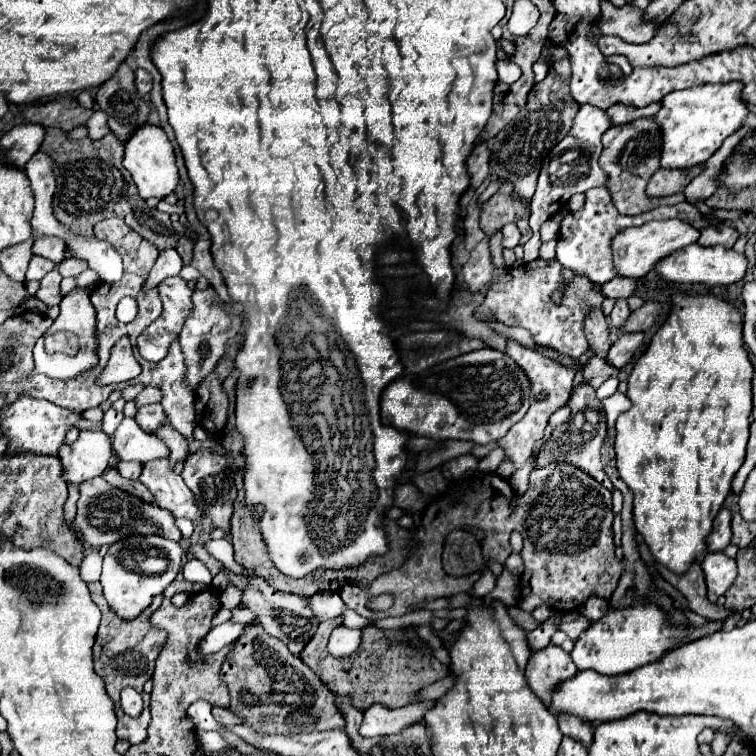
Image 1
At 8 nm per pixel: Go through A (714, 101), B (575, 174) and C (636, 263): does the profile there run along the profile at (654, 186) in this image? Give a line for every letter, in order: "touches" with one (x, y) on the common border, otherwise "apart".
A: touches (673, 169)
B: apart
C: apart

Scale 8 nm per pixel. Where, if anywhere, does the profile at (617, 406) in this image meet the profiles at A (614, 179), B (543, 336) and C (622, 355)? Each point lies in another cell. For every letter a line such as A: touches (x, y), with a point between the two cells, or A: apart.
A: apart
B: apart
C: apart

